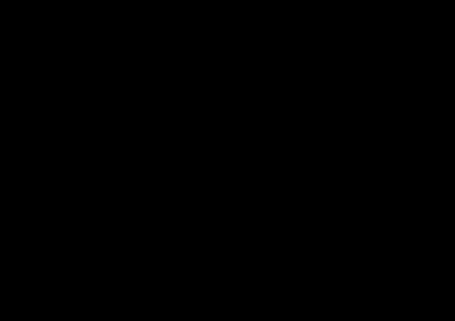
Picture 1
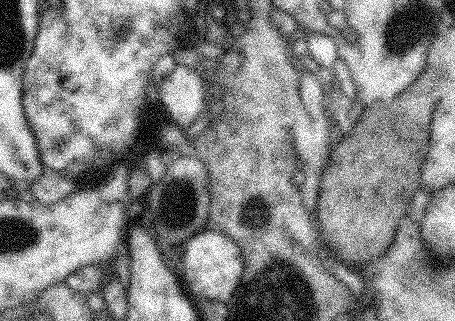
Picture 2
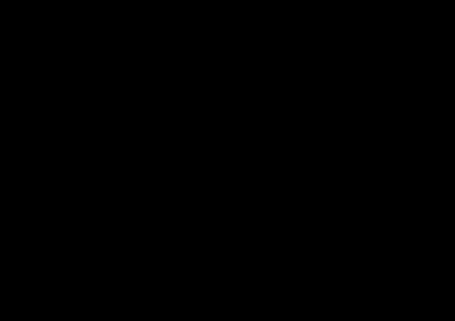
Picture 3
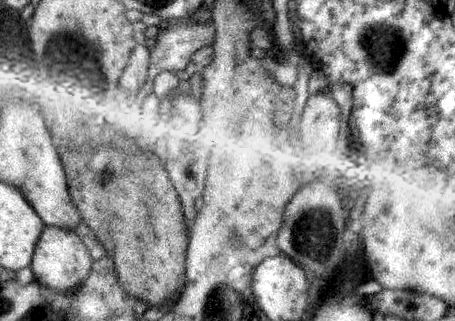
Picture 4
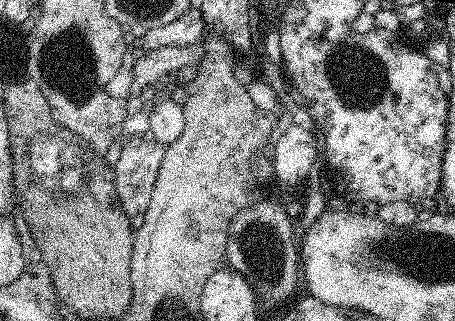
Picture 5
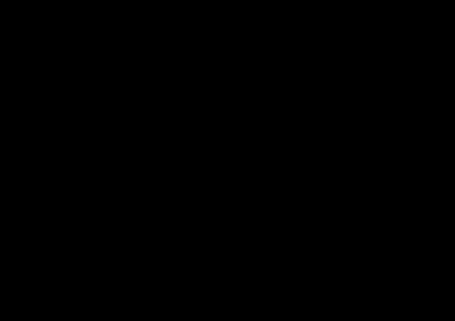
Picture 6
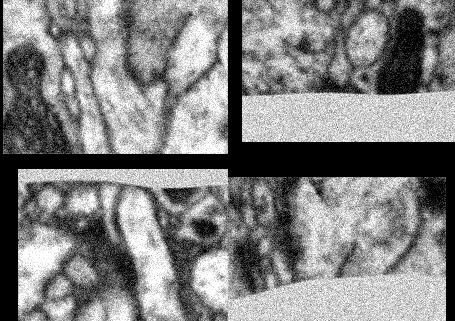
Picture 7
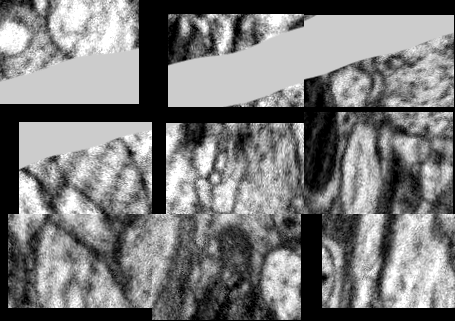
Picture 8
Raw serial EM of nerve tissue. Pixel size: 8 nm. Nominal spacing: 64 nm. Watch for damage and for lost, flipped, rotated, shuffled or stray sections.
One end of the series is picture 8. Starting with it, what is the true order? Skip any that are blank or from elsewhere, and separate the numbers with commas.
8, 7, 2, 4, 5

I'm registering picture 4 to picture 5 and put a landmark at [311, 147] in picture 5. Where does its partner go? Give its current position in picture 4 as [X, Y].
[332, 122]

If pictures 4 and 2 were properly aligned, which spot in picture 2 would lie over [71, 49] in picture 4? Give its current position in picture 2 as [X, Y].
[407, 9]

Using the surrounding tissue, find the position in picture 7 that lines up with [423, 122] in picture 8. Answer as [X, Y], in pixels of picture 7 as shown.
[282, 83]

